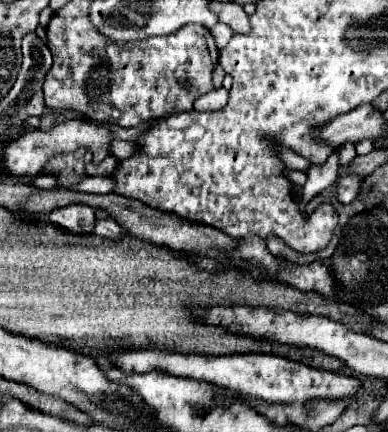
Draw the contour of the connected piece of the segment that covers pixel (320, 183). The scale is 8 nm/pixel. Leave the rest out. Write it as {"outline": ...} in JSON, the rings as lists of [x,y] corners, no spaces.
{"outline":[[[335,149],[323,166],[312,166],[308,172],[308,181],[303,187],[302,201],[299,203],[300,212],[308,217],[306,204],[315,195],[332,185],[337,180],[339,150]]]}

